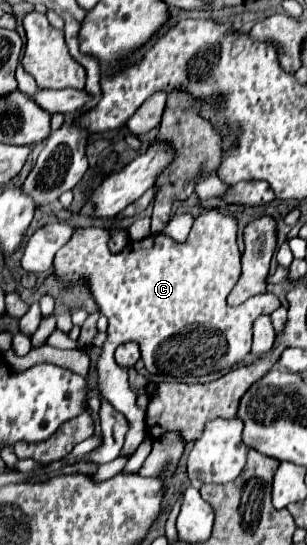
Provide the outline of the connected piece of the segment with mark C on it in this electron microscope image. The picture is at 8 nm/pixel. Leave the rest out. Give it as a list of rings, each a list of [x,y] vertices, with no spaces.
[[[208,210],[208,212],[204,212],[200,218],[194,220],[192,230],[190,230],[186,242],[182,242],[182,244],[170,240],[170,238],[164,236],[164,234],[154,234],[154,236],[150,236],[148,240],[130,242],[122,254],[116,254],[116,256],[114,256],[114,254],[110,254],[110,250],[108,250],[110,232],[108,232],[106,228],[82,228],[82,230],[78,230],[78,232],[74,234],[74,238],[56,254],[56,258],[54,258],[54,274],[56,274],[58,284],[64,286],[64,288],[72,288],[72,286],[76,286],[76,284],[84,278],[86,284],[88,284],[88,288],[90,288],[90,294],[92,294],[94,302],[98,304],[100,312],[108,318],[108,336],[106,336],[106,342],[104,342],[102,352],[100,352],[100,356],[98,356],[96,370],[98,370],[98,392],[100,392],[102,396],[106,396],[106,398],[112,402],[114,408],[120,408],[120,412],[122,412],[122,414],[126,416],[126,420],[128,420],[128,432],[126,432],[126,440],[124,440],[124,446],[122,446],[120,456],[126,456],[126,458],[128,458],[128,456],[132,456],[132,454],[136,452],[138,444],[144,440],[144,428],[146,428],[146,426],[144,426],[145,412],[136,404],[136,394],[132,394],[132,390],[130,390],[130,386],[128,386],[125,368],[114,362],[114,350],[116,350],[120,344],[124,344],[124,342],[128,342],[128,340],[138,342],[138,344],[140,344],[140,350],[142,350],[144,366],[146,366],[146,370],[148,370],[150,374],[164,374],[164,376],[174,376],[174,378],[180,378],[180,376],[204,376],[204,374],[218,372],[218,370],[226,370],[226,368],[232,368],[234,364],[238,364],[238,362],[250,352],[250,346],[252,346],[252,322],[254,322],[258,316],[270,314],[274,308],[280,306],[280,300],[278,300],[274,294],[270,294],[270,292],[266,292],[266,294],[262,294],[262,296],[254,296],[254,298],[250,298],[248,302],[244,302],[242,306],[236,306],[236,308],[226,304],[226,296],[230,294],[230,290],[234,288],[234,284],[238,282],[238,276],[240,276],[240,252],[238,252],[238,246],[236,246],[236,232],[238,232],[238,228],[236,228],[236,220],[234,220],[234,218],[222,216],[218,210]]]

